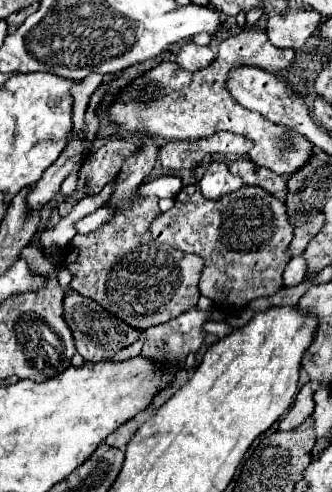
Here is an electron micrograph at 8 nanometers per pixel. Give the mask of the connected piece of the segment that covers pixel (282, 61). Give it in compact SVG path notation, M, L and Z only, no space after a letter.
M257 27L245 29L237 35L223 39L217 57L209 63L209 67L197 73L185 71L177 63L161 63L155 69L147 71L117 97L117 101L109 109L109 115L131 133L137 131L139 135L153 135L167 141L193 141L208 138L219 131L245 135L253 141L253 147L247 151L247 157L257 167L265 167L269 171L275 171L277 175L289 177L311 159L315 151L313 143L309 143L305 135L293 131L291 127L275 125L263 115L241 107L237 101L233 101L229 89L225 87L225 81L229 71L235 67L249 65L275 73L289 69L293 59L295 53L291 49L273 47L265 31Z

